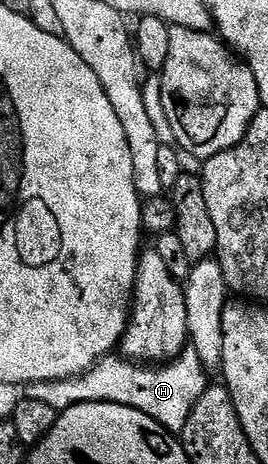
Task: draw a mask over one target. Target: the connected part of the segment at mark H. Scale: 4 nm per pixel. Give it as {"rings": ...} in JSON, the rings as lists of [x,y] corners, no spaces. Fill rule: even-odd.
{"rings":[[[193,348],[181,351],[177,358],[172,358],[170,362],[162,364],[140,364],[124,360],[119,356],[108,356],[103,358],[94,370],[87,371],[80,378],[66,378],[57,382],[38,382],[26,387],[25,397],[29,400],[37,400],[37,404],[49,404],[49,408],[60,412],[86,402],[108,402],[137,408],[148,414],[153,420],[157,420],[157,424],[165,427],[168,434],[179,436],[182,435],[197,400],[201,400],[201,396],[207,391],[209,385],[207,378],[209,378],[209,371],[201,364],[201,356],[197,356],[197,352]]]}

